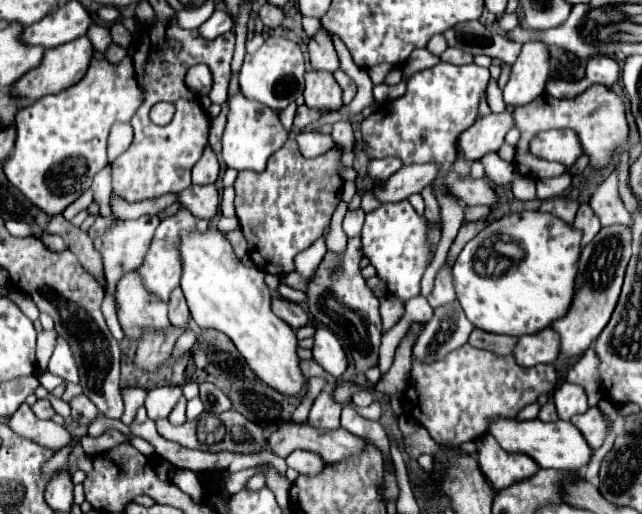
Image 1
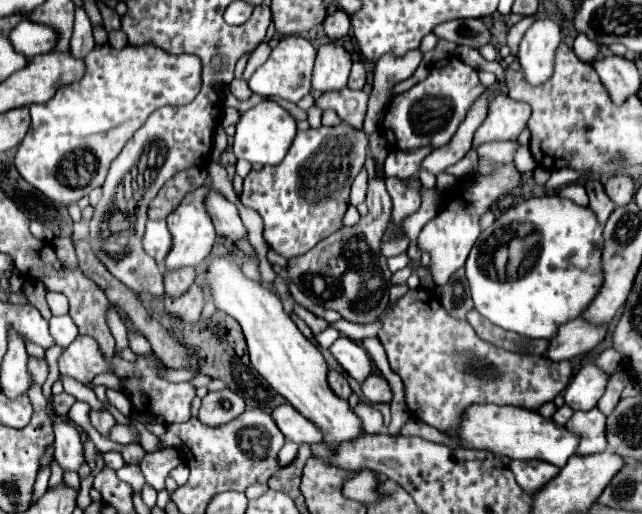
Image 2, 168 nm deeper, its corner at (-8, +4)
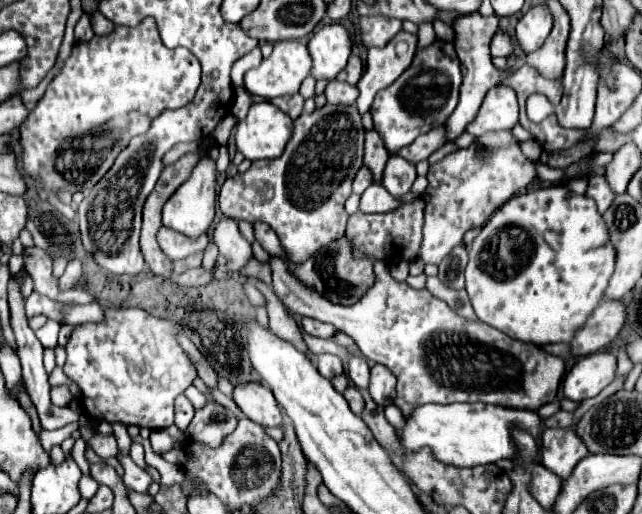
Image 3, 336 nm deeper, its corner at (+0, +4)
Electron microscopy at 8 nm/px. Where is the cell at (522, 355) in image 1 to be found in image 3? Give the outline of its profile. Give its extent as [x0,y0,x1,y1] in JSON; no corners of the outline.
[571,300,625,356]

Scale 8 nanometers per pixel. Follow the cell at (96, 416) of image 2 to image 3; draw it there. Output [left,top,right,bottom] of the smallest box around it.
[87,430,117,458]

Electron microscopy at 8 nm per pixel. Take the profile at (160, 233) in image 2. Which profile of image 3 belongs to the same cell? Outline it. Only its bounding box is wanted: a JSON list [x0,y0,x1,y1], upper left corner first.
[157,226,209,260]

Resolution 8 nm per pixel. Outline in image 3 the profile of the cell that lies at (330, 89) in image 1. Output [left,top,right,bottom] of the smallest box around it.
[307,24,351,80]

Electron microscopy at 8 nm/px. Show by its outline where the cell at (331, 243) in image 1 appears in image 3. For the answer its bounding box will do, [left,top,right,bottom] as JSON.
[353,166,371,196]

